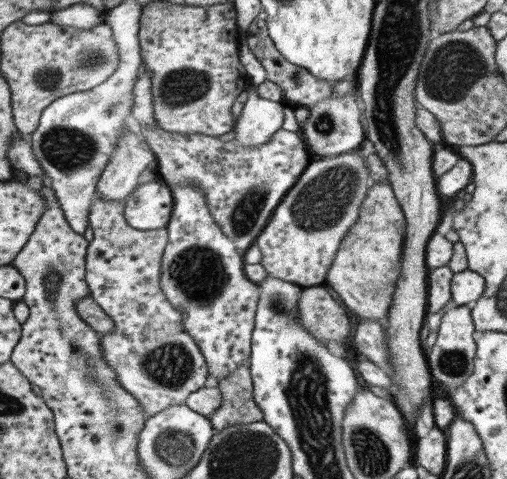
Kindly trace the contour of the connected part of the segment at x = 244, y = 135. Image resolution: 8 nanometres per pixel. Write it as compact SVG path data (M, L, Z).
M250 86L250 95L245 109L236 122L236 136L244 147L256 147L271 140L283 128L285 105L261 98L255 86Z

